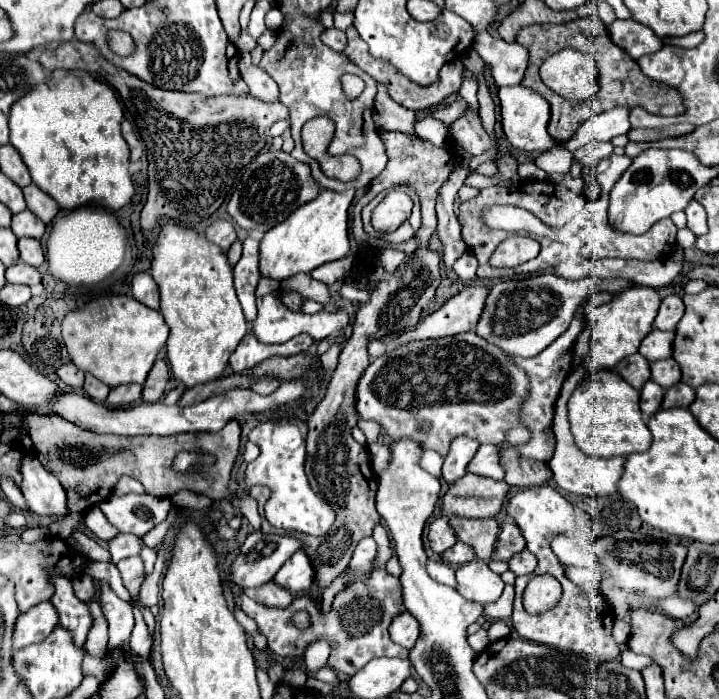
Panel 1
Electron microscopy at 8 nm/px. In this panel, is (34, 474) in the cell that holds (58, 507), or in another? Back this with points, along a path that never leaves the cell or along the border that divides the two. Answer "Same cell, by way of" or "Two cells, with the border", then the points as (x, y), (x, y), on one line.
Same cell, by way of (49, 490)

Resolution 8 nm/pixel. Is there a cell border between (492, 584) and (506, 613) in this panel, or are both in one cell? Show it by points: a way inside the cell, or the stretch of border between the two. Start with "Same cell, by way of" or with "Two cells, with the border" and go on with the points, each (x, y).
Two cells, with the border (485, 606), (488, 603), (493, 603), (494, 601), (498, 600), (498, 597), (502, 595), (506, 584)

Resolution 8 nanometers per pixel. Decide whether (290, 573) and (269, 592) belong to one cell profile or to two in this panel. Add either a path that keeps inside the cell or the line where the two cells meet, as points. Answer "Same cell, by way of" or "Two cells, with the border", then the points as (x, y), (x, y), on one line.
Two cells, with the border (274, 580), (274, 583), (277, 583), (278, 585), (280, 585), (280, 587), (284, 587), (284, 589), (288, 589), (288, 591), (294, 595)

